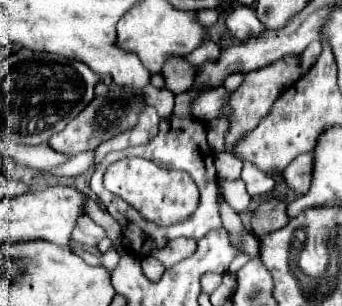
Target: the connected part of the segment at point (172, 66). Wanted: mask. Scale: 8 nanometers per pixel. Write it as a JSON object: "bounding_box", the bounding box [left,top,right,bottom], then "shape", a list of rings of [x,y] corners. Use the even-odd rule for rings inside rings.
{"bounding_box":[161,55,195,93],"shape":[[[171,55],[167,63],[163,63],[161,77],[165,79],[165,87],[175,91],[175,93],[185,92],[187,87],[191,87],[195,78],[195,67],[189,65],[183,57]]]}

